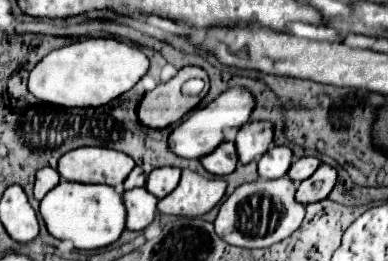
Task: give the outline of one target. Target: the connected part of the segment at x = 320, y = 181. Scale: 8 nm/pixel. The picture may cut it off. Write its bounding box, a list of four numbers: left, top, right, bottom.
[298,165,336,203]

